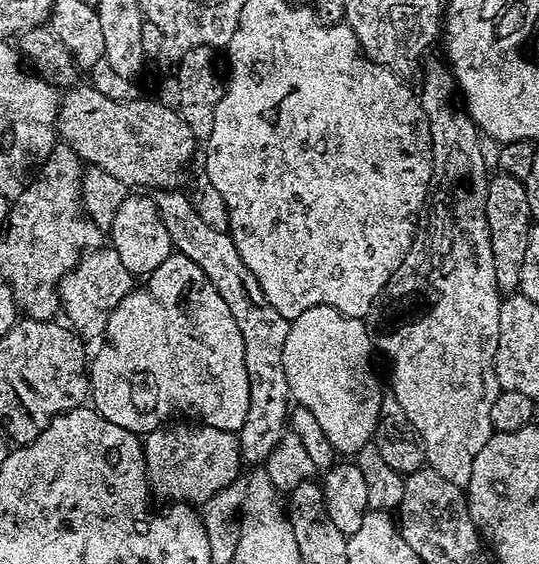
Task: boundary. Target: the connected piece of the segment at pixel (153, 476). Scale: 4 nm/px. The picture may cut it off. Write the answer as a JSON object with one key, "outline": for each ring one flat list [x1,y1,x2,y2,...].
{"outline":[[170,422,160,428,145,433,142,440,142,453,146,459,146,478,150,491,155,497,169,502,181,502,191,506,202,506,210,496,237,481,238,471,244,468,242,452,238,448,238,437,233,432,216,430,207,424,197,422]]}

